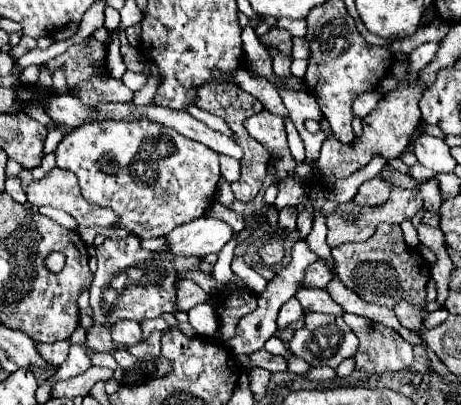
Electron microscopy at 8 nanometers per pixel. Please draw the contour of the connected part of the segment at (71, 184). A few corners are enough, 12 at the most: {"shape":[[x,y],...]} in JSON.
{"shape":[[53,168],[27,200],[69,212],[81,226],[113,226],[111,208],[89,204],[77,176]]}

